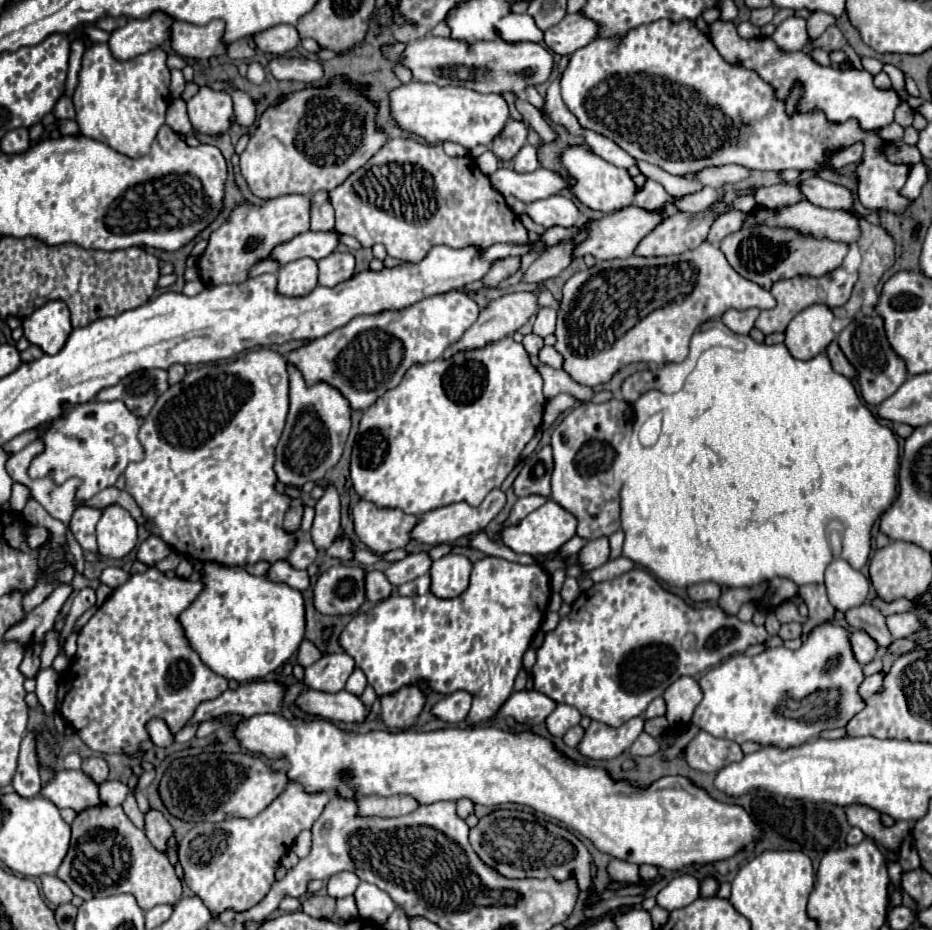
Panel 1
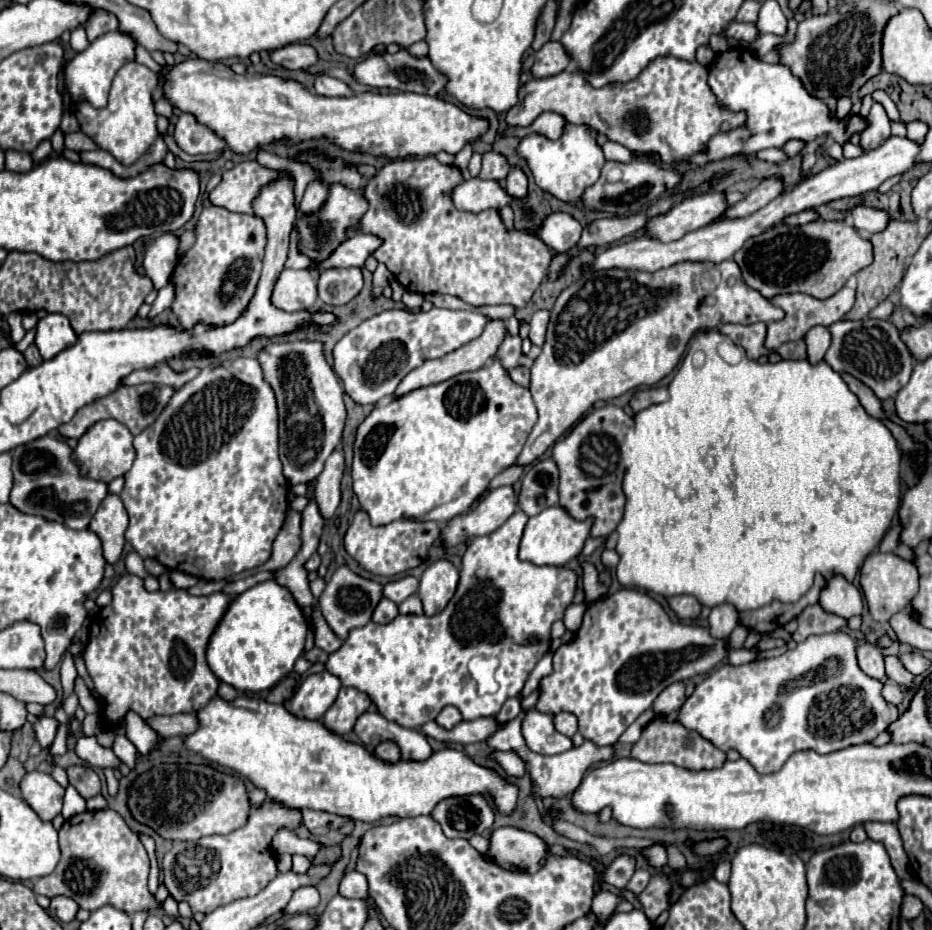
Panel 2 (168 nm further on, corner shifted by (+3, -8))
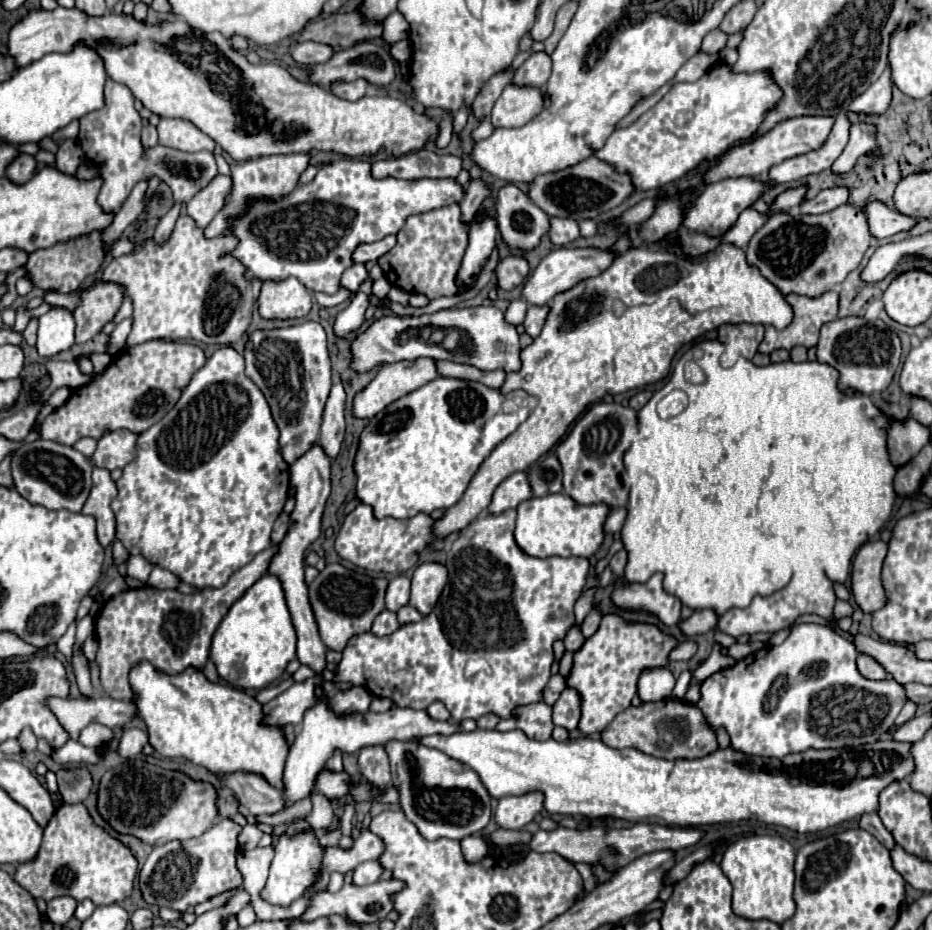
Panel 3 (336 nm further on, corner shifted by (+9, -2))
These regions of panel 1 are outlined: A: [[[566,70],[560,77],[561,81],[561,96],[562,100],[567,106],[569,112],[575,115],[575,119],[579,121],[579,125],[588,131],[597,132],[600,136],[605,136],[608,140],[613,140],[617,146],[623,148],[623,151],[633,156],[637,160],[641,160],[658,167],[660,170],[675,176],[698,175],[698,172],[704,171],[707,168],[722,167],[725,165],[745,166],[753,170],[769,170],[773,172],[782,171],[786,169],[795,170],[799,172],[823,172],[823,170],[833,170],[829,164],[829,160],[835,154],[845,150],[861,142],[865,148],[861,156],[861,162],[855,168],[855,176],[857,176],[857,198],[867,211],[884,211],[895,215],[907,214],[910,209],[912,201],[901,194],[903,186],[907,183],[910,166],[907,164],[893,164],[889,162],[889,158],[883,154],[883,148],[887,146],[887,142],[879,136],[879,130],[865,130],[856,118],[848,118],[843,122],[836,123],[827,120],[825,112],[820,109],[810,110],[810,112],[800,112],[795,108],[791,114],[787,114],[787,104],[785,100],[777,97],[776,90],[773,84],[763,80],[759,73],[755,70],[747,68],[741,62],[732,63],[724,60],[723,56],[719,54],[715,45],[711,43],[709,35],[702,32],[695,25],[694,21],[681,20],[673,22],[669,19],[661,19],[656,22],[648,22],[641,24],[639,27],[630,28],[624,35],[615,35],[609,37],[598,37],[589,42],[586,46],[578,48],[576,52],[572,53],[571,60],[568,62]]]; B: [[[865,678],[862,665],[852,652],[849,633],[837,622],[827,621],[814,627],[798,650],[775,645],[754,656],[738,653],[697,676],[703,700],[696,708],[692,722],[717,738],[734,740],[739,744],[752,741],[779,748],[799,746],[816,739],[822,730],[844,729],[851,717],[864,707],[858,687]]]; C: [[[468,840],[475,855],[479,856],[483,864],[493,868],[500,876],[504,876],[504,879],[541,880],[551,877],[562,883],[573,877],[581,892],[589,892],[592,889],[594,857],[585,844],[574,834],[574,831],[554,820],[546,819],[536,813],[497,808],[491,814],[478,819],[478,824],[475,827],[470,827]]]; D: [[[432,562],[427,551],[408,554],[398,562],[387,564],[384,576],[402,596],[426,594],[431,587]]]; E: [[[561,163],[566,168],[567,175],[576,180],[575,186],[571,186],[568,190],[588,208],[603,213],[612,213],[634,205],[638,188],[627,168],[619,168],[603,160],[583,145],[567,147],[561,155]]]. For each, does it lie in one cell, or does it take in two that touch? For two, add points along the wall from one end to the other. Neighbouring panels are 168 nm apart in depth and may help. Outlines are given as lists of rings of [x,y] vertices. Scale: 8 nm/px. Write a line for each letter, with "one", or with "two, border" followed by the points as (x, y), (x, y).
A: one
B: one
C: one
D: two, border (429, 573), (419, 575), (395, 588)
E: one

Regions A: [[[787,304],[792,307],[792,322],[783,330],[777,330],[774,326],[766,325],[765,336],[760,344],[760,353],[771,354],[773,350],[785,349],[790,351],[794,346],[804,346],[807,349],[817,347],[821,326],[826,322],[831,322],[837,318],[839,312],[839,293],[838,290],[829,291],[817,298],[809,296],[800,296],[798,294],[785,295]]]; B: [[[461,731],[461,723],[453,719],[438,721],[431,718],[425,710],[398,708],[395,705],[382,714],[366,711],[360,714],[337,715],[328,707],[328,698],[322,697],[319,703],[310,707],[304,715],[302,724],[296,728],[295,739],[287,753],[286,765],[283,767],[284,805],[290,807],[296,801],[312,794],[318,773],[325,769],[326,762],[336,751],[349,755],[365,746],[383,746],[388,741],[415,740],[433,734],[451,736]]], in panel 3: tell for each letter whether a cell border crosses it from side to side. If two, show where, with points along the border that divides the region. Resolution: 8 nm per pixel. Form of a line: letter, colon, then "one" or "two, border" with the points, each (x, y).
A: one
B: one

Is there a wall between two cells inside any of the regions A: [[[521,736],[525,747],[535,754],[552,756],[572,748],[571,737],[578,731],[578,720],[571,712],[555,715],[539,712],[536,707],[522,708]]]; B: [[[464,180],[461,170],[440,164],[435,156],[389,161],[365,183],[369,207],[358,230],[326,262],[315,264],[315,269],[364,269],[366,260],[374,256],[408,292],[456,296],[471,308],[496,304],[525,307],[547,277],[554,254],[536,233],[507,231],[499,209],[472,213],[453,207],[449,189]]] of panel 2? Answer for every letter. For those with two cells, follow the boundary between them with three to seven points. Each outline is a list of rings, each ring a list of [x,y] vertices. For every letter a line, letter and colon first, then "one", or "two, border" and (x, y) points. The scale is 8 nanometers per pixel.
A: two, border (554, 715), (552, 725), (570, 738)
B: two, border (358, 231), (373, 233), (382, 241), (375, 250), (374, 255)

